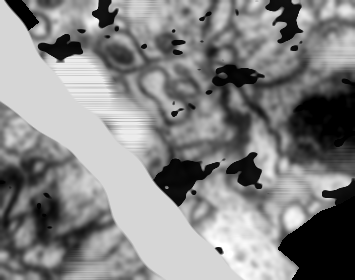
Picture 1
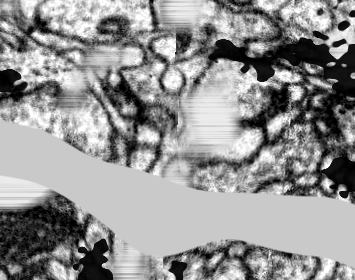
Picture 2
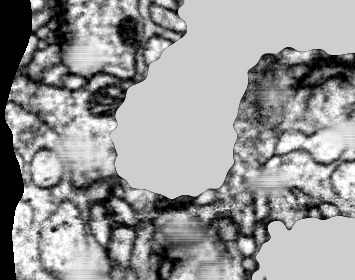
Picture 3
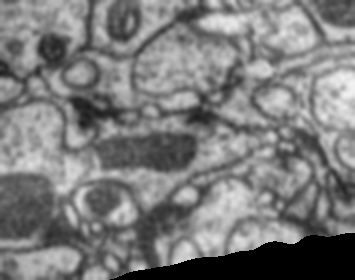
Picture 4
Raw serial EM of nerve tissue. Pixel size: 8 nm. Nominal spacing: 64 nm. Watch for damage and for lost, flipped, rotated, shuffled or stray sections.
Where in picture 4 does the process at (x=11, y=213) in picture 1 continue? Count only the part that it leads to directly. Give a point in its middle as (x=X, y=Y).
(x=177, y=59)

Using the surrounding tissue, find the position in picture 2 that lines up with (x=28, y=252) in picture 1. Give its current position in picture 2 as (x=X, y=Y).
(x=296, y=108)

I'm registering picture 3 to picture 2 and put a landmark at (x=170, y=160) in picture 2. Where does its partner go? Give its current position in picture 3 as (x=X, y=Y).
(x=260, y=92)

